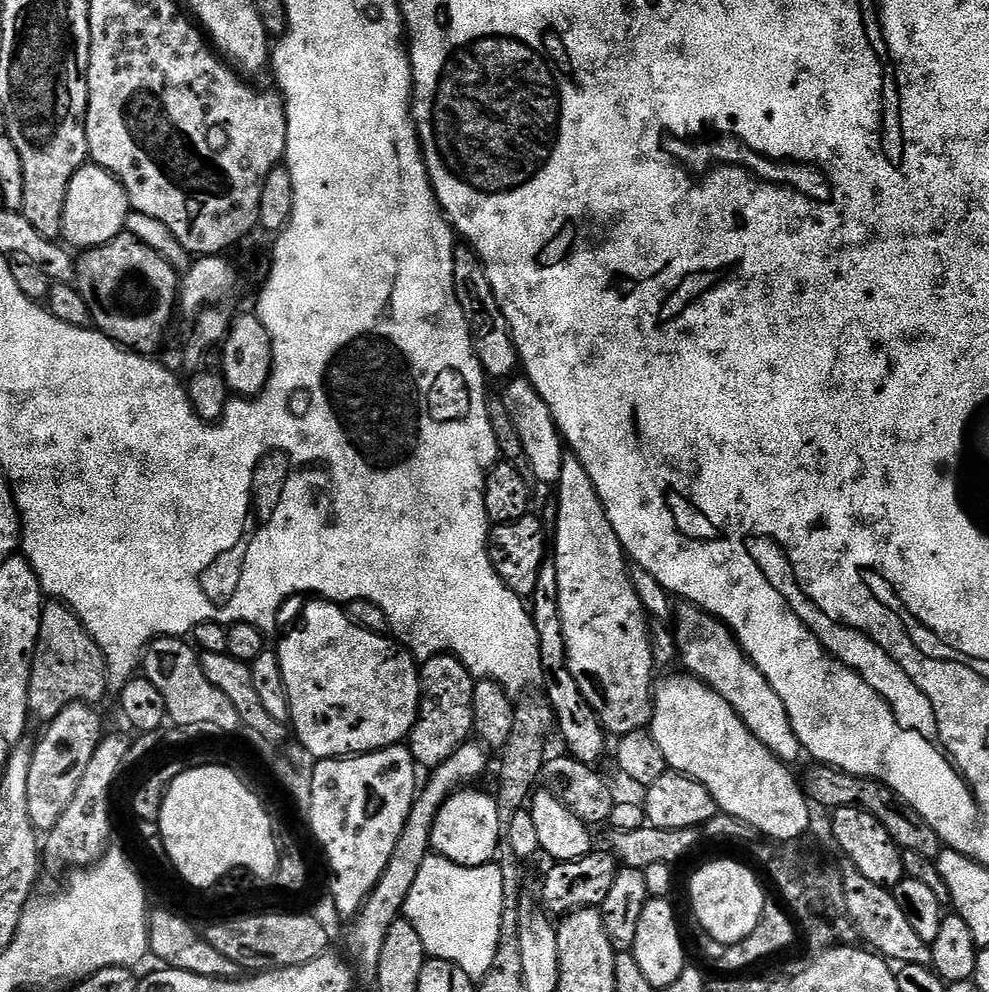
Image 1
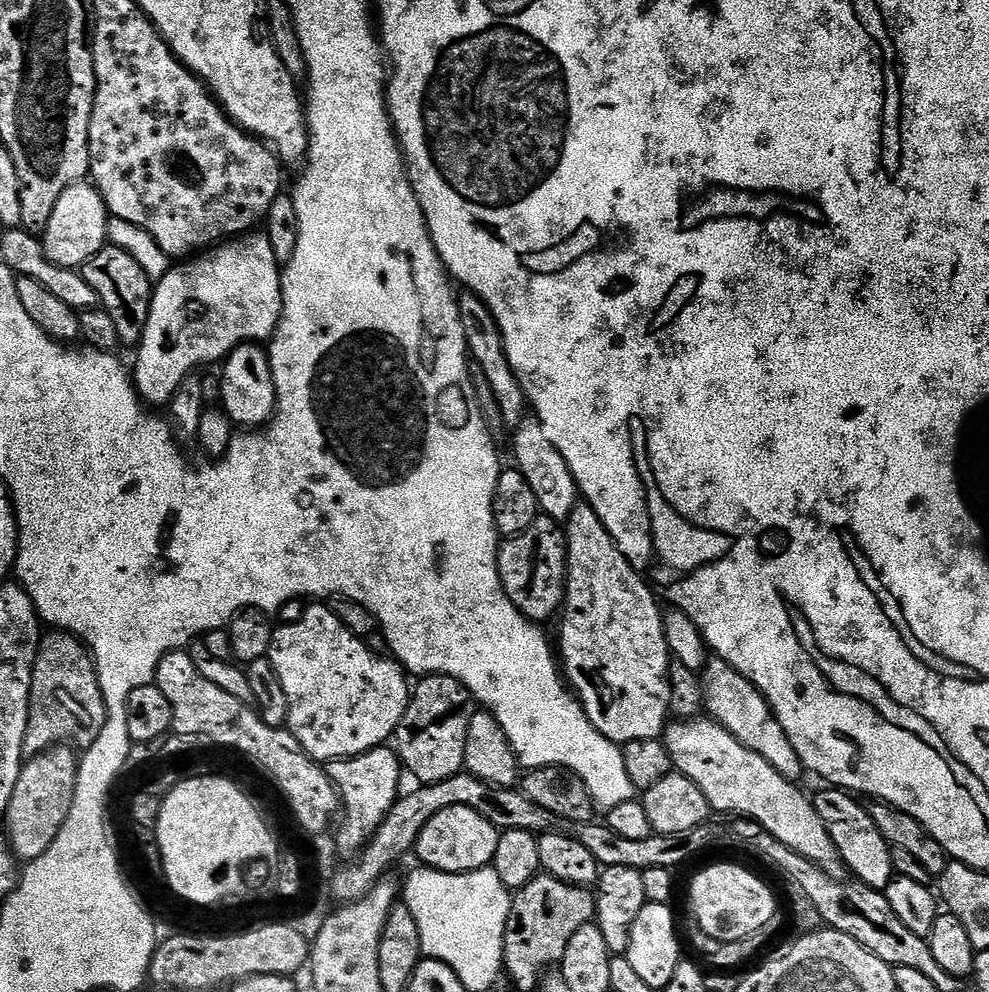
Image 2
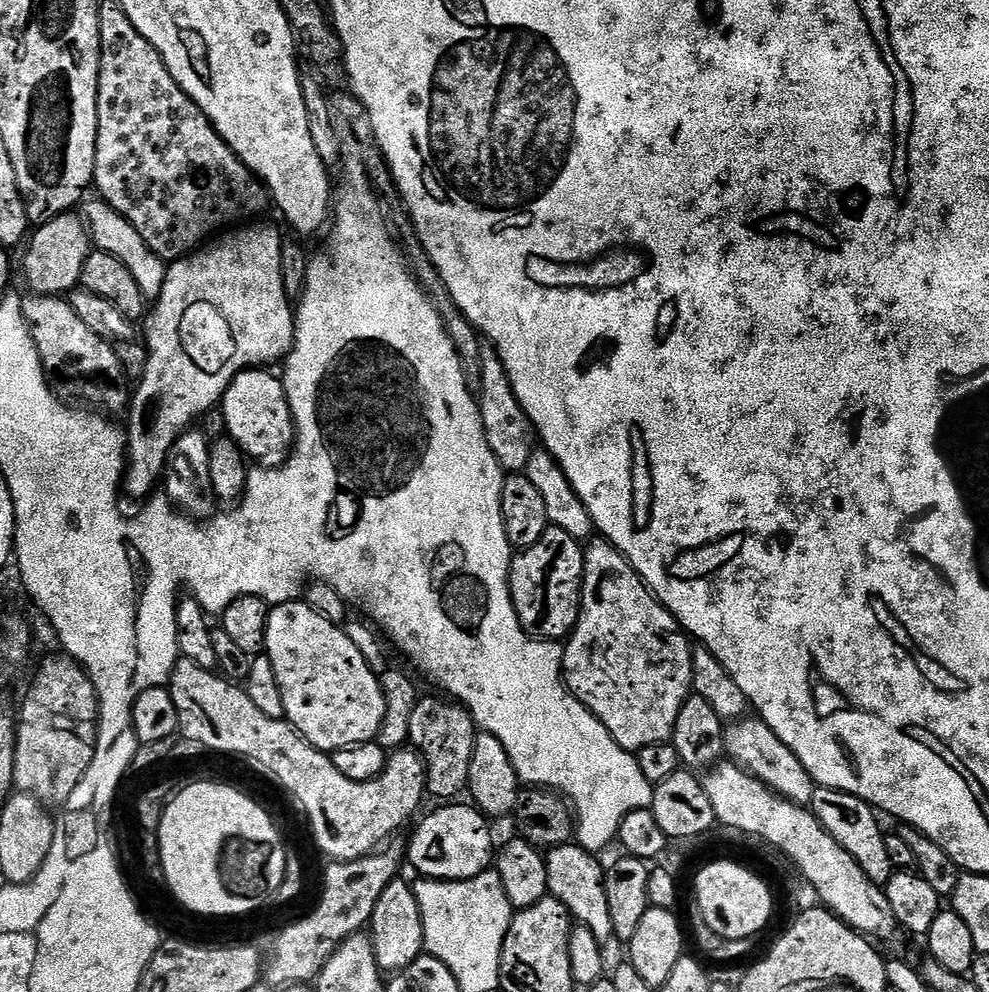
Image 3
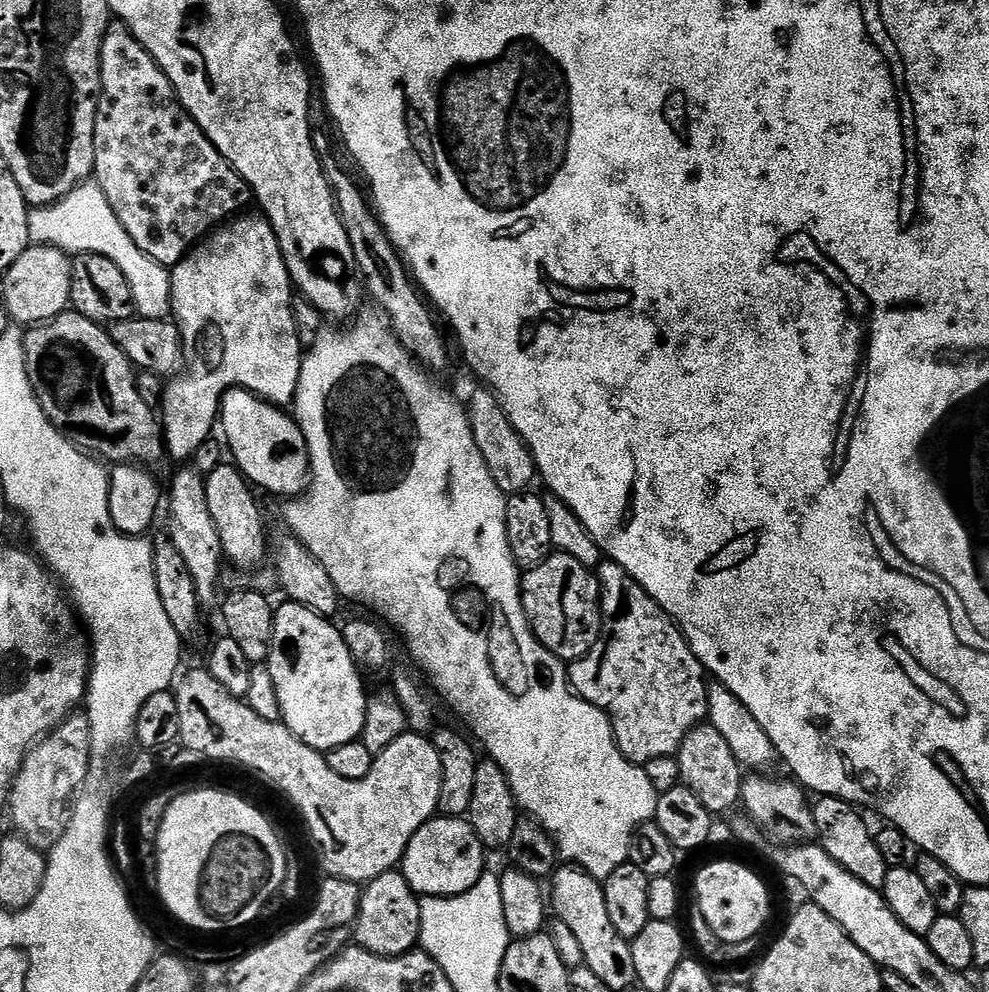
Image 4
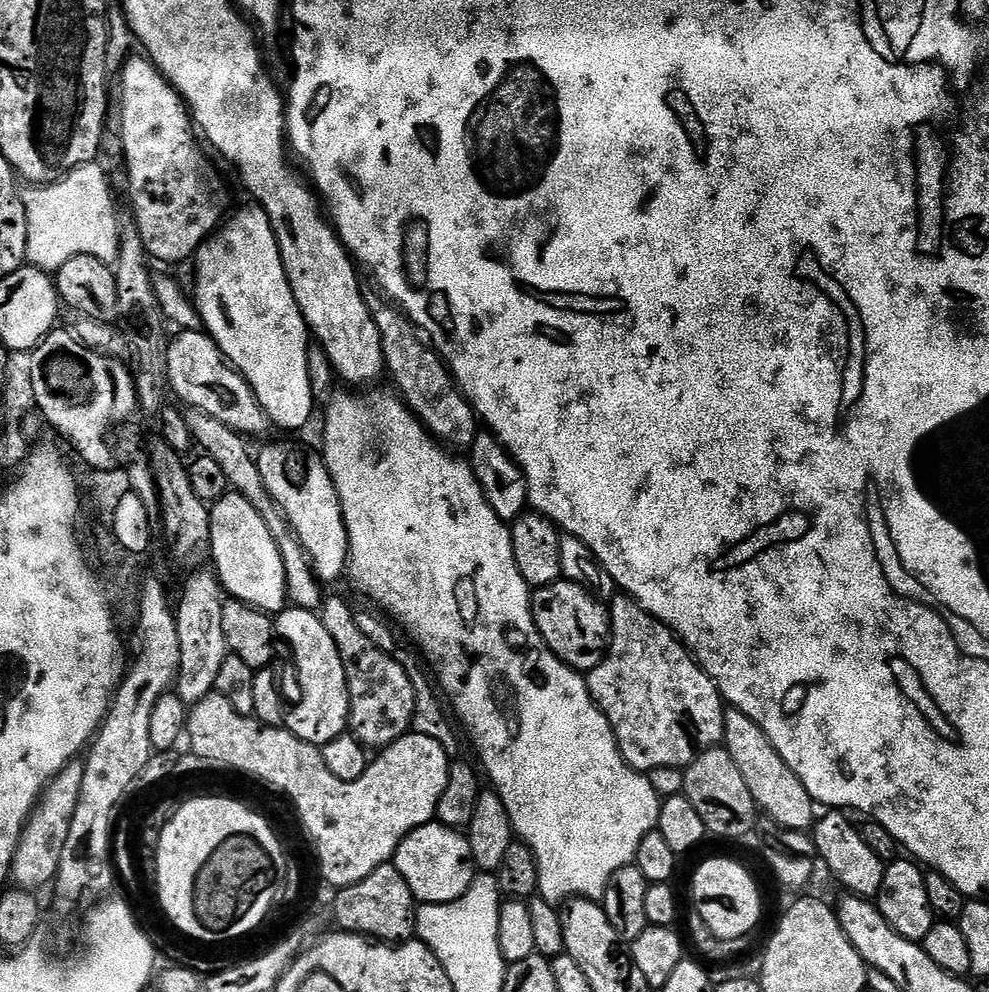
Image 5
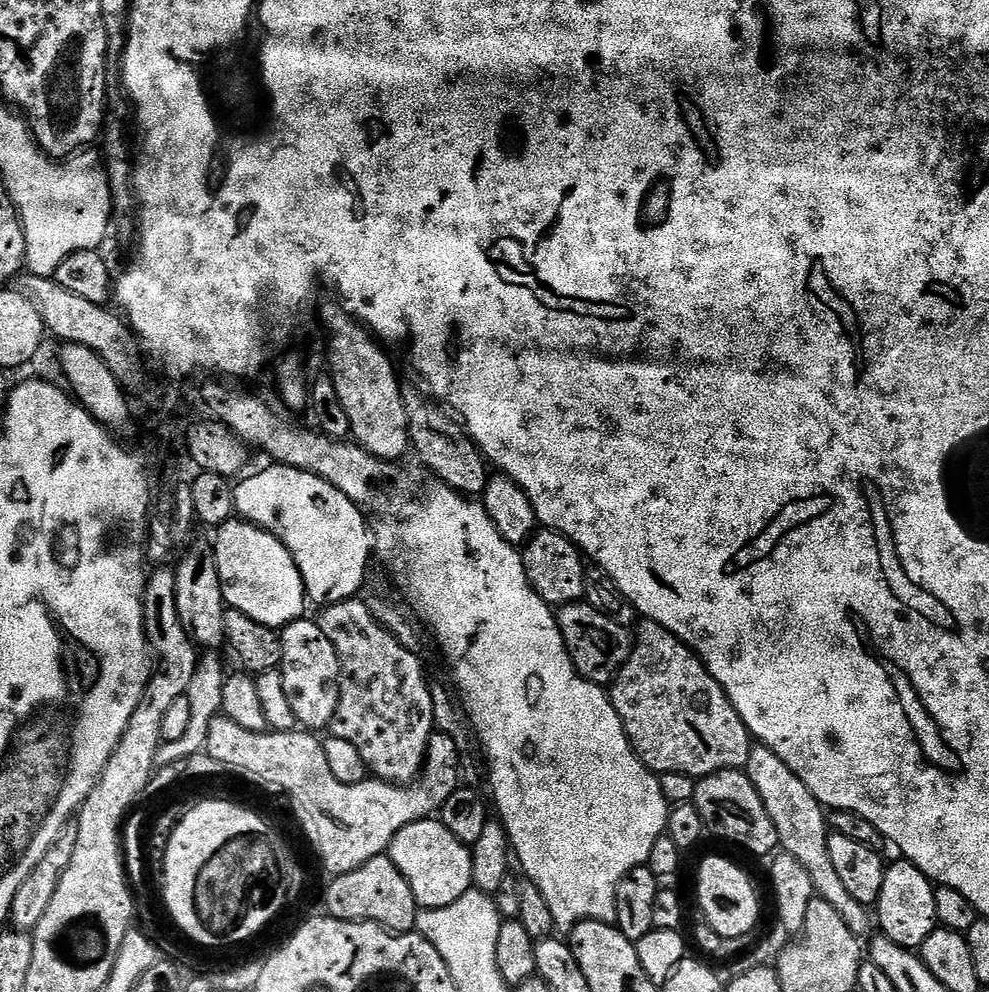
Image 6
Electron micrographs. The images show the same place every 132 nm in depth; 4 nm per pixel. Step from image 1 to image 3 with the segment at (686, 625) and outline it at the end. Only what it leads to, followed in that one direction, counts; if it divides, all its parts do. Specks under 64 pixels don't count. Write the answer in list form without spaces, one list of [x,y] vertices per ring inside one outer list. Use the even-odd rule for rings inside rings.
[[[744,718],[739,722],[729,723],[724,729],[724,754],[741,771],[748,772],[755,780],[761,780],[768,789],[783,796],[789,803],[811,805],[812,795],[817,787],[812,776],[763,720]]]

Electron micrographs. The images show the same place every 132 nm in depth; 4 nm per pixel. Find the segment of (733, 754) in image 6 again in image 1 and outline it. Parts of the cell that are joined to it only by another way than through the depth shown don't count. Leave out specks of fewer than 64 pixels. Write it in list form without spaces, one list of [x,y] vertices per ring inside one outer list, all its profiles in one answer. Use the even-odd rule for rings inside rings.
[[[571,454],[565,455],[564,463],[560,470],[560,483],[555,485],[554,492],[556,492],[556,557],[554,557],[554,563],[557,570],[558,610],[561,614],[562,634],[565,640],[565,654],[567,656],[569,672],[576,679],[576,684],[580,687],[580,692],[583,694],[585,702],[595,712],[596,719],[600,721],[605,733],[612,735],[613,732],[613,737],[619,738],[631,732],[639,732],[649,723],[652,714],[652,694],[654,691],[652,668],[654,668],[654,661],[652,657],[650,622],[646,617],[642,602],[638,598],[634,586],[631,584],[629,576],[630,566],[626,561],[624,547],[621,546],[620,539],[614,534],[614,530],[608,521],[608,515],[604,513],[603,504],[596,497],[596,491],[593,490],[588,476],[584,472],[584,468],[576,461],[575,456]]]

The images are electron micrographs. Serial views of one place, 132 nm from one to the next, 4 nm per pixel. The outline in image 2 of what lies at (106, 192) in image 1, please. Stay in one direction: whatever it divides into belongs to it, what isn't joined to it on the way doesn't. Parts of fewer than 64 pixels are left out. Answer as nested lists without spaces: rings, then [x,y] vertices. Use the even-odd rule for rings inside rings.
[[[91,183],[71,184],[62,194],[62,198],[58,198],[54,214],[50,214],[50,222],[42,234],[46,258],[63,268],[79,269],[105,247],[109,219],[108,207]]]

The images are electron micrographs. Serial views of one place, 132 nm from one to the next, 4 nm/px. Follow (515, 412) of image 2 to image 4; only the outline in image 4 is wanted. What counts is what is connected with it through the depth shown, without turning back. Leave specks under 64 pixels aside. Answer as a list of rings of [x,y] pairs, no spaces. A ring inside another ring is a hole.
[[[476,386],[466,399],[466,411],[470,430],[474,434],[474,442],[486,462],[486,470],[490,470],[490,478],[498,482],[498,490],[508,496],[516,496],[519,492],[529,491],[533,487],[532,479],[537,479],[536,463],[526,442],[514,430],[510,418],[504,412],[500,400],[487,387]]]

